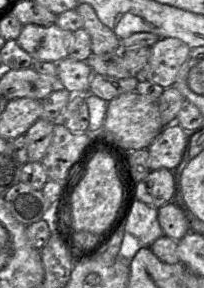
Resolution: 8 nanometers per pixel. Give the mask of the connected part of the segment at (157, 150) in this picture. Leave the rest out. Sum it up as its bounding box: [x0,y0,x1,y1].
[147,122,187,171]

